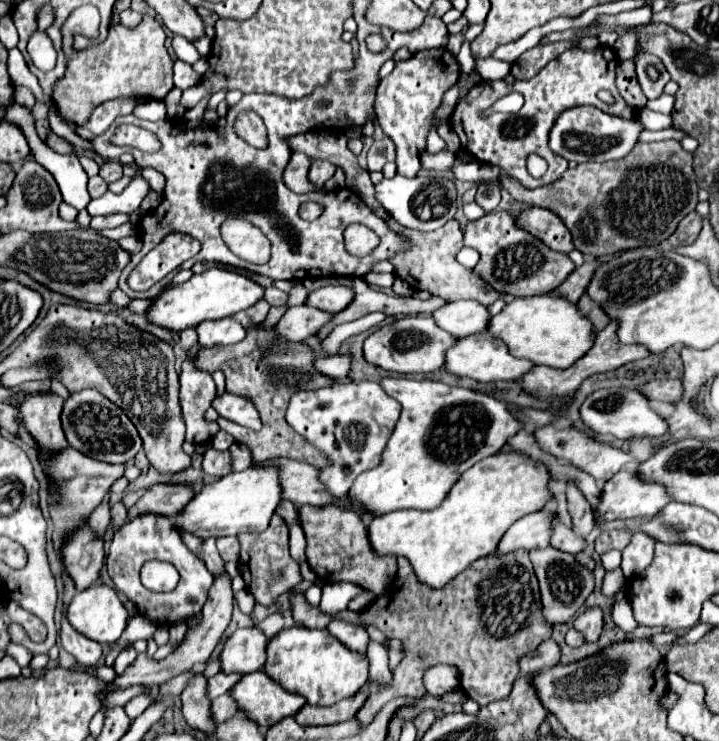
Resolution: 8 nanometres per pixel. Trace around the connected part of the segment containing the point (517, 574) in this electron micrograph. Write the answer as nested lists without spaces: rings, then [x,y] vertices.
[[[512,550],[508,554],[488,554],[480,560],[472,562],[452,584],[446,584],[444,588],[428,588],[426,584],[420,584],[416,580],[416,572],[412,570],[410,562],[400,556],[398,558],[398,574],[392,580],[392,584],[386,588],[384,594],[380,594],[372,606],[364,612],[352,612],[344,610],[338,612],[336,618],[346,620],[350,624],[374,624],[386,638],[398,638],[404,644],[404,658],[402,662],[392,670],[392,682],[378,684],[370,682],[370,696],[368,702],[362,706],[362,710],[356,714],[356,718],[366,724],[370,722],[376,712],[390,700],[398,696],[416,696],[424,698],[426,688],[422,684],[422,676],[426,668],[434,664],[452,664],[460,670],[460,686],[468,698],[478,702],[480,706],[486,706],[494,700],[508,698],[508,692],[512,692],[512,684],[520,674],[518,660],[526,654],[532,654],[544,640],[552,636],[552,626],[544,620],[542,614],[542,600],[540,600],[540,588],[536,582],[536,574],[532,568],[532,562],[528,558],[526,550]]]

